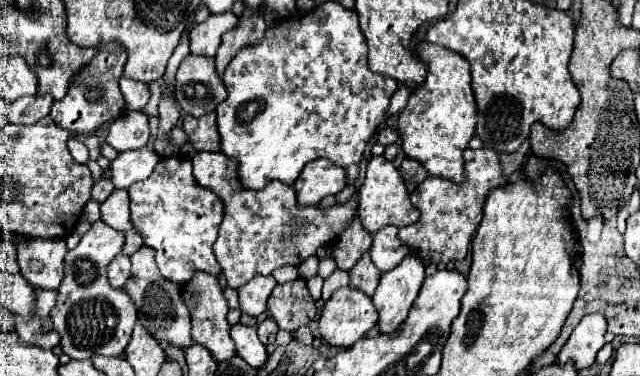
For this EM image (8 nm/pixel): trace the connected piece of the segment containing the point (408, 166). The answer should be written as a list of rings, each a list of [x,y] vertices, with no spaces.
[[[404,158],[402,166],[400,166],[400,176],[402,176],[408,192],[412,192],[416,188],[416,184],[420,184],[428,176],[428,172],[422,168],[422,164],[418,164],[418,160]]]

